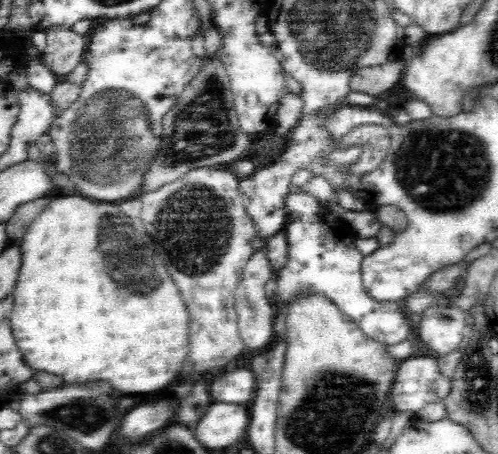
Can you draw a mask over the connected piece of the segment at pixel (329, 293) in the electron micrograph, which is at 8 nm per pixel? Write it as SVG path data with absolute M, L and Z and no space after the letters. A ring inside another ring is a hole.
M288 192L285 202L291 214L282 230L287 236L288 256L286 264L274 275L274 300L282 305L302 292L322 294L358 323L368 338L390 346L410 339L414 335L415 324L409 319L408 313L400 309L399 302L376 301L362 285L360 266L365 256L354 245L357 236L352 227L320 205L308 192Z

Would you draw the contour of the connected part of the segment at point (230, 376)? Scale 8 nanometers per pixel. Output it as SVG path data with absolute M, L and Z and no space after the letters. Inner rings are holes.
M237 368L216 378L208 387L214 402L249 405L255 397L256 380L250 368Z

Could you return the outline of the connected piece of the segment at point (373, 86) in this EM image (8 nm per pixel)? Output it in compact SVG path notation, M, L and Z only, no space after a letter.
M387 62L386 64L359 68L350 78L350 89L354 92L366 92L377 99L382 92L390 90L401 82L402 69L405 62Z

